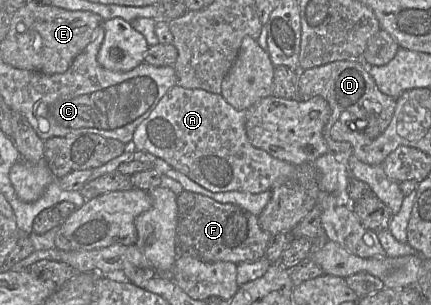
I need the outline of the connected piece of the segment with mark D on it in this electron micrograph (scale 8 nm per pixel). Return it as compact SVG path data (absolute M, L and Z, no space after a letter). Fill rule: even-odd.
M347 60L300 69L297 73L297 96L301 101L321 96L328 102L331 115L323 129L323 136L329 151L335 157L335 154L351 154L352 152L352 145L349 142L337 141L332 138L331 129L336 122L344 121L352 130L361 131L369 139L376 139L390 124L396 108L396 99L385 95L378 89L363 63ZM360 120L363 120L363 125L359 122Z

